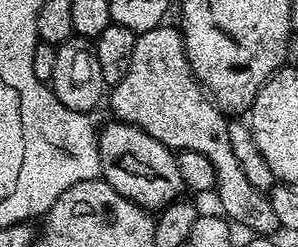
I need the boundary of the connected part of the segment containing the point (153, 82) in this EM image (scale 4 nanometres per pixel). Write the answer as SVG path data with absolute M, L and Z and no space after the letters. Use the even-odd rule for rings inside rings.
M163 31L142 32L136 37L128 73L109 94L114 117L120 123L145 130L171 151L203 154L209 158L216 176L229 180L228 117L215 107L193 74L182 33Z

